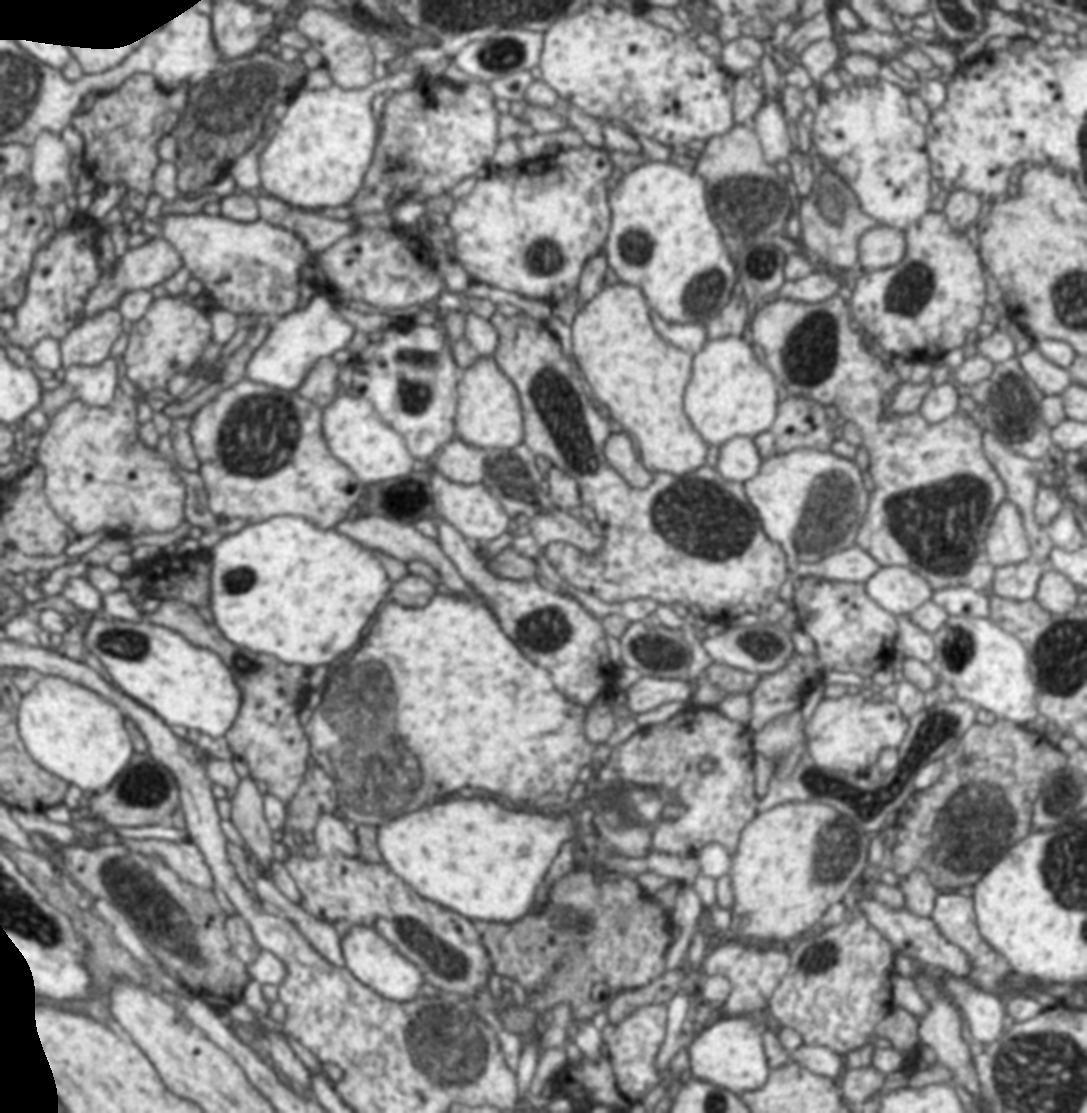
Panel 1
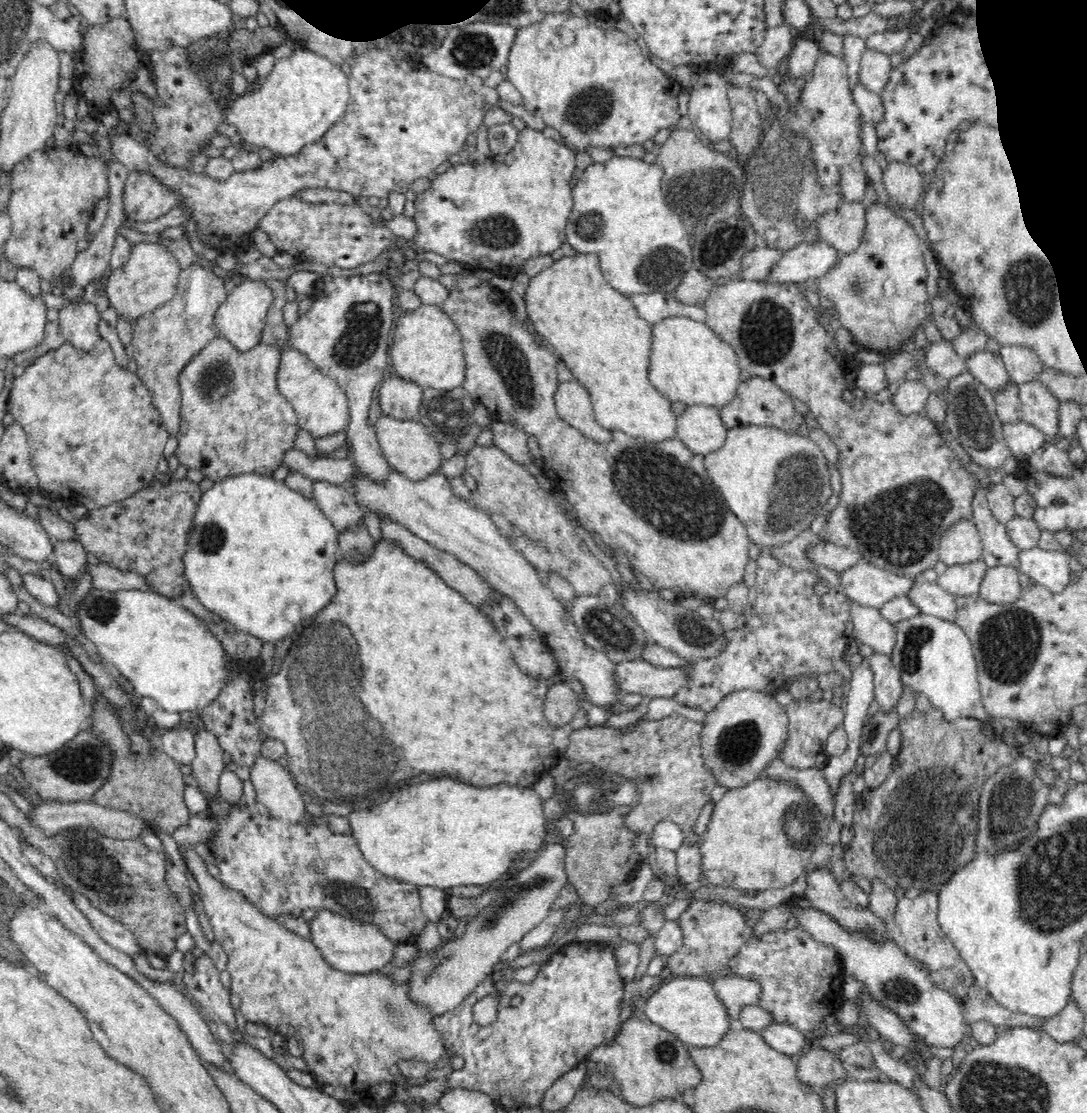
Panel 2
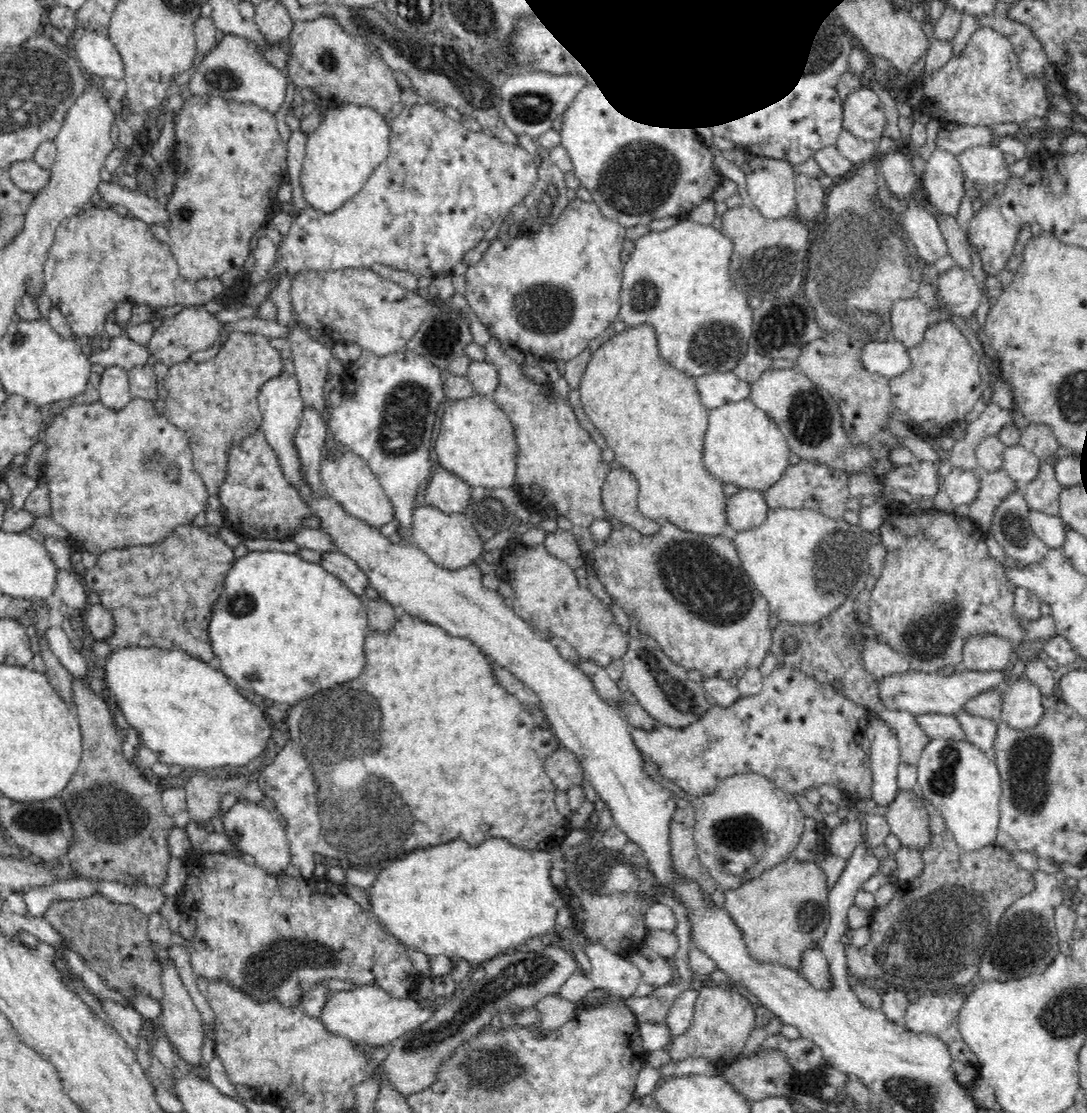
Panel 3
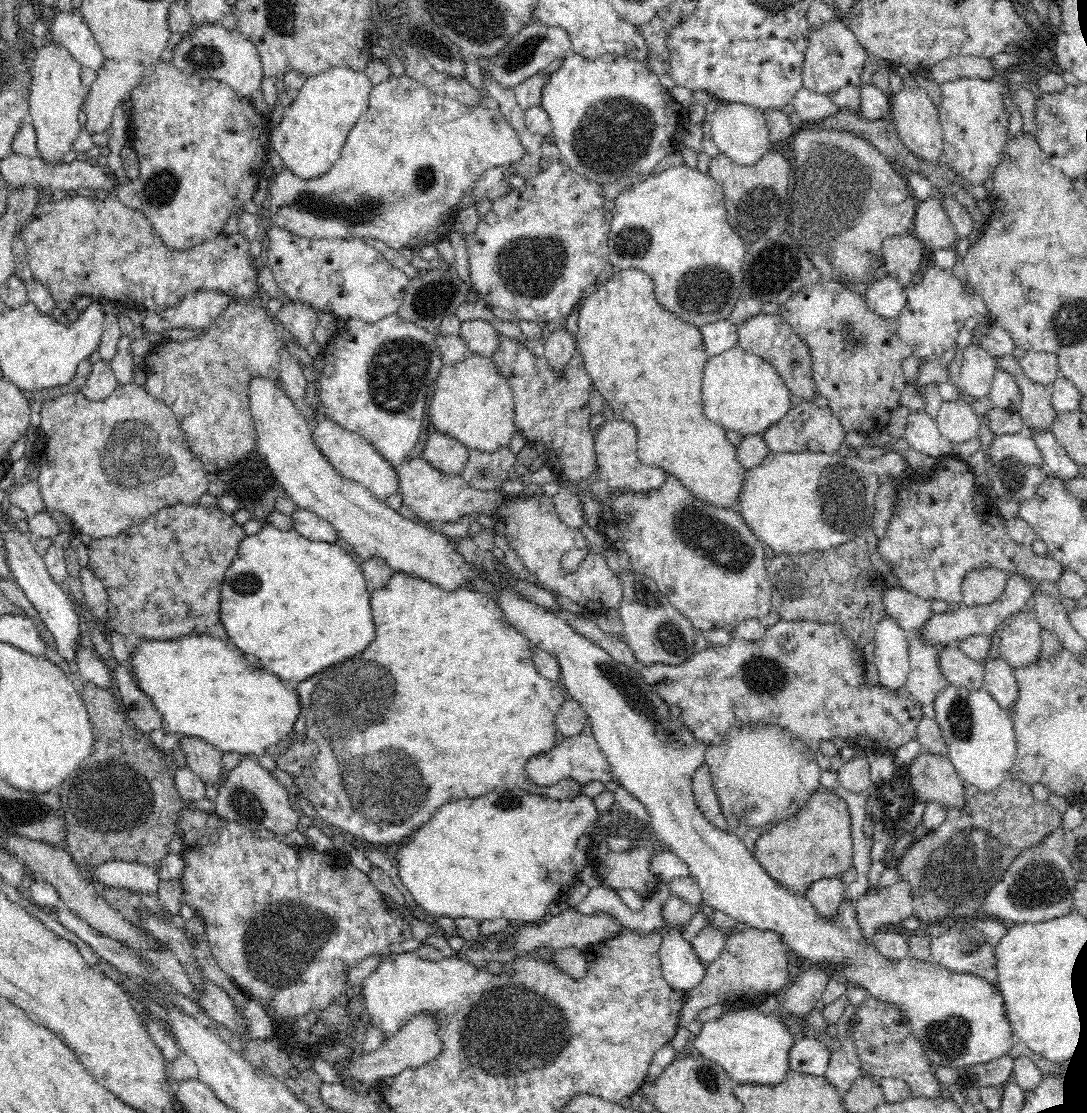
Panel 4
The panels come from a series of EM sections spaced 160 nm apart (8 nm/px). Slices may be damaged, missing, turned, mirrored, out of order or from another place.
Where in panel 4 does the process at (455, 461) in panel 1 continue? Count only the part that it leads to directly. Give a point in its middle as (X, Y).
(449, 456)

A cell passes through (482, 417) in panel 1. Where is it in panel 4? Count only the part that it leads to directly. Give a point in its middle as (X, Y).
(472, 401)

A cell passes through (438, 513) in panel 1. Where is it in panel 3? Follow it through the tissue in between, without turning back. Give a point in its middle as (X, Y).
(450, 539)

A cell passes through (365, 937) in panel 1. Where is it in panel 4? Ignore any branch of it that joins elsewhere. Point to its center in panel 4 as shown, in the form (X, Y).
(469, 1112)

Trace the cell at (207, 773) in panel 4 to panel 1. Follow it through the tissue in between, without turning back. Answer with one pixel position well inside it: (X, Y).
(248, 804)

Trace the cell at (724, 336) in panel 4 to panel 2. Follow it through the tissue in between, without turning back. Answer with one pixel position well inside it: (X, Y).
(651, 307)

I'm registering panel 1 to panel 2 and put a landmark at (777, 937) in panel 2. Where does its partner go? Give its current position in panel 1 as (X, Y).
(828, 958)

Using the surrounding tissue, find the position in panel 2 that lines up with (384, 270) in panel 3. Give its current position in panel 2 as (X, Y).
(353, 199)

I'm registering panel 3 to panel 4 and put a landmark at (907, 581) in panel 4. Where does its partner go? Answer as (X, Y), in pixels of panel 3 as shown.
(913, 644)

